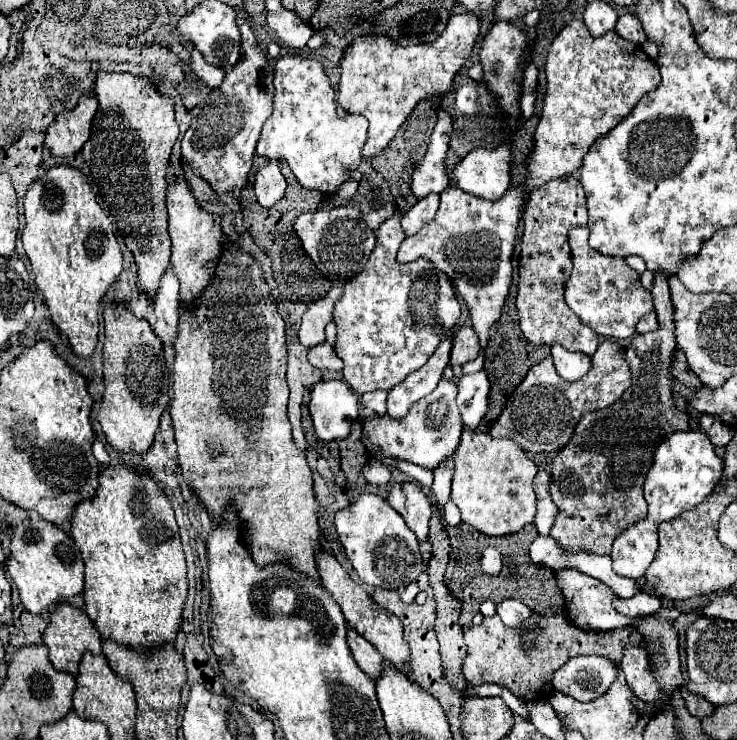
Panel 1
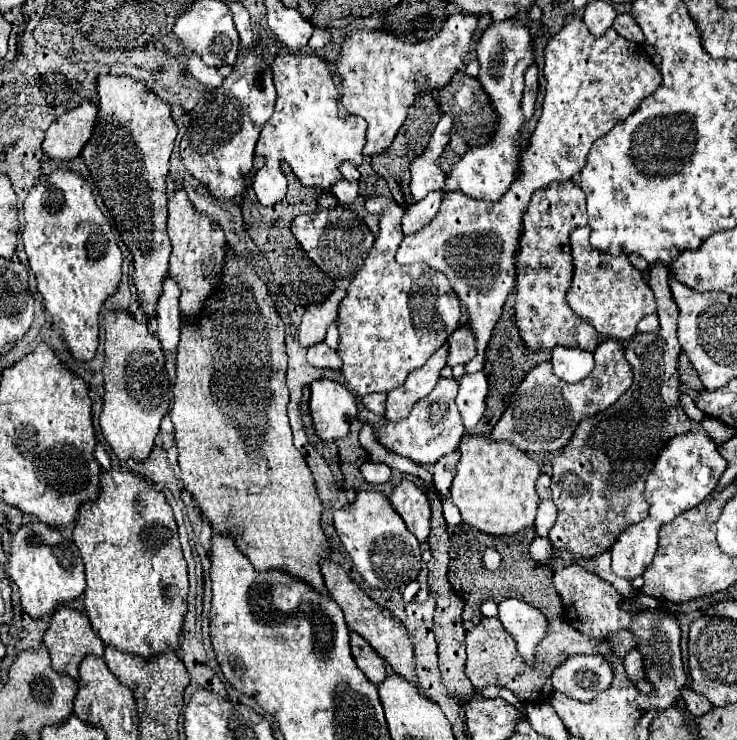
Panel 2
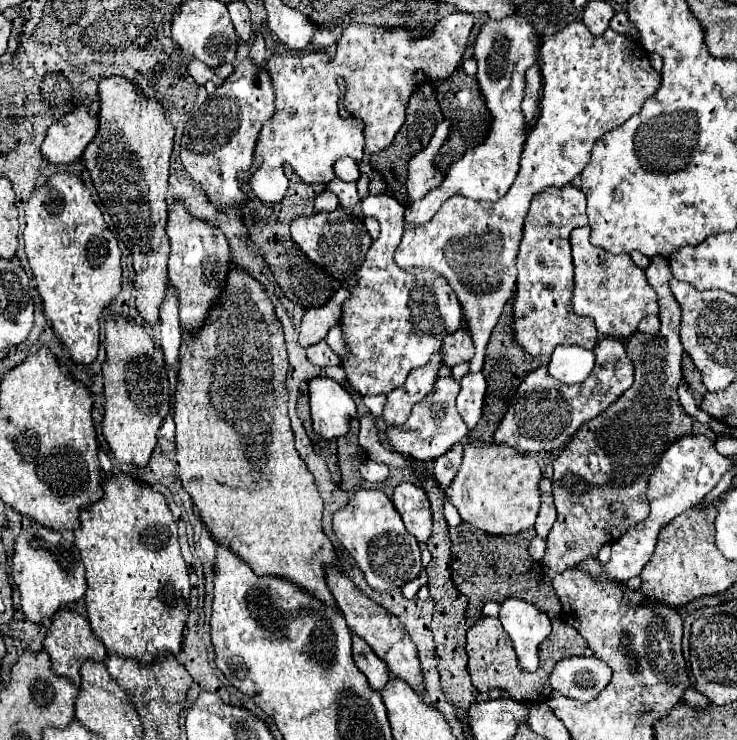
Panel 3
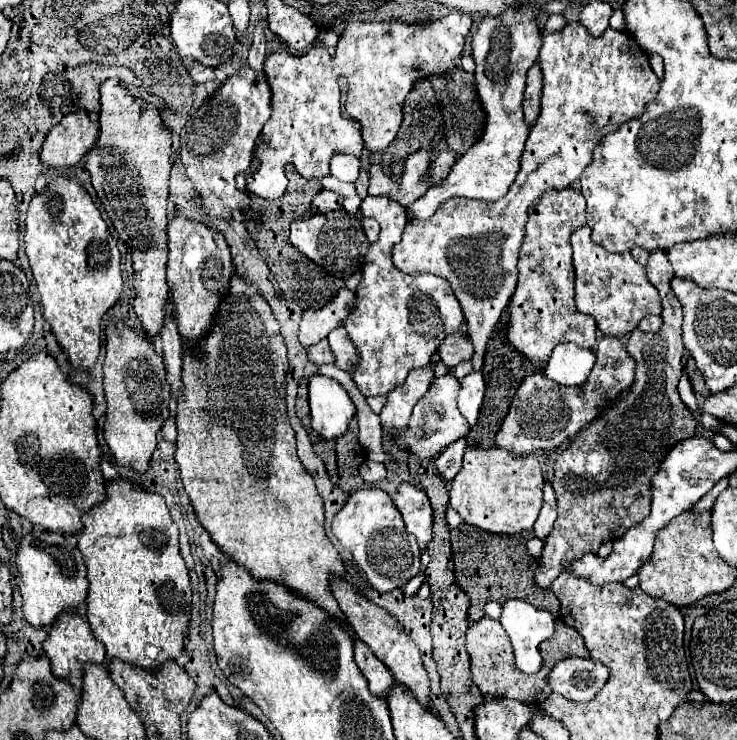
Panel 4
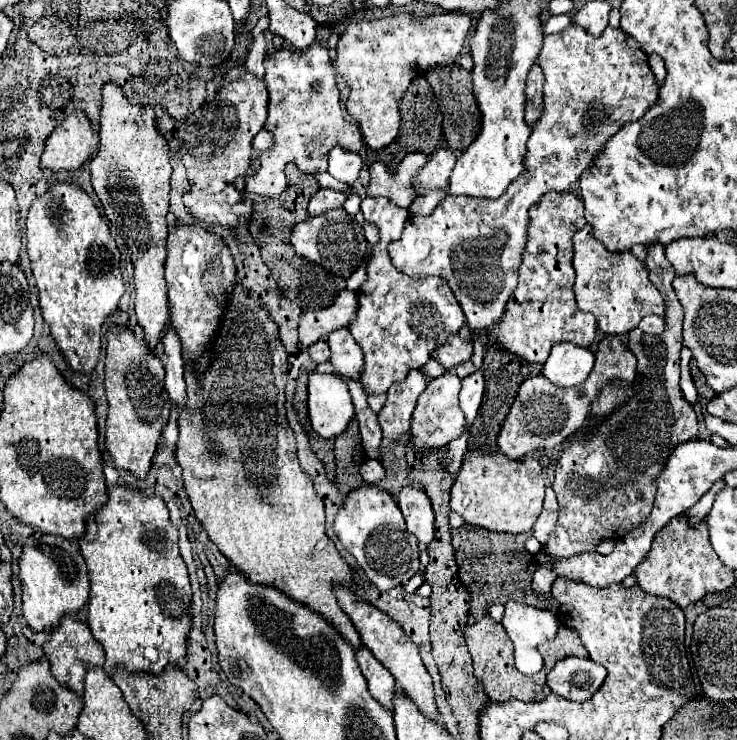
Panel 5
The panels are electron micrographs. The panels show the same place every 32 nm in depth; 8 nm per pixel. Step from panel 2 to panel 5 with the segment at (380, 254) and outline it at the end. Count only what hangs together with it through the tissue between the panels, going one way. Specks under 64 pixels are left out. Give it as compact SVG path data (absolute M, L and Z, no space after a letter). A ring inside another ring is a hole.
M364 198L362 214L366 220L378 224L380 240L368 254L368 276L358 288L358 312L346 328L364 352L364 368L360 374L362 390L366 394L384 394L392 384L404 380L412 368L422 368L432 352L444 344L450 334L460 330L466 318L446 280L436 276L414 280L396 270L390 262L388 244L400 238L408 210L384 198Z

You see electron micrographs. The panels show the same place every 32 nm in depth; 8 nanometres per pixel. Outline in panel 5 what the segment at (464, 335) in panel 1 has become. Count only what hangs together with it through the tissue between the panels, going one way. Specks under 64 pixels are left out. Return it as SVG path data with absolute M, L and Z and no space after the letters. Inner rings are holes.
M458 334L448 336L446 344L436 348L436 358L446 370L452 370L460 362L470 360L470 356L472 356L472 342L462 340Z

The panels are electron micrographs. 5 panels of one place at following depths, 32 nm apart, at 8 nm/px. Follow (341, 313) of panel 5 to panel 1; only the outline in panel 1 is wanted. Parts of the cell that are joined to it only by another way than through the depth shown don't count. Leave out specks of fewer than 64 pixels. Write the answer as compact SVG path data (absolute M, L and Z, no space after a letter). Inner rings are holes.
M336 282L328 294L316 302L312 302L308 306L308 310L302 316L302 324L298 330L298 338L304 346L312 348L316 344L322 344L326 340L324 336L324 328L326 324L332 320L332 310L334 310L334 302L340 298L344 288L344 282Z

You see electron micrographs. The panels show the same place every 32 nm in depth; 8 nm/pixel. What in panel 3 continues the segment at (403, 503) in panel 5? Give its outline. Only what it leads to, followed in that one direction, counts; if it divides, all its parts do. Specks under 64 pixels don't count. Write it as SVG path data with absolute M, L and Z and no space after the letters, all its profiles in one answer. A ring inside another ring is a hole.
M400 482L394 488L392 504L400 512L406 528L410 534L416 536L420 544L428 542L430 528L432 528L432 512L426 492L410 482Z

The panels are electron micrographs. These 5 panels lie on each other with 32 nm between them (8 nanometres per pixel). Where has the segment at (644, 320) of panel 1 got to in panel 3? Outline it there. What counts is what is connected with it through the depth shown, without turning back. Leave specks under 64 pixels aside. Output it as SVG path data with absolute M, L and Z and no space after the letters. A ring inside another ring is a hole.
M646 316L644 320L640 320L638 330L640 330L640 332L650 332L650 334L656 334L656 332L660 330L660 320L658 320L658 316Z

